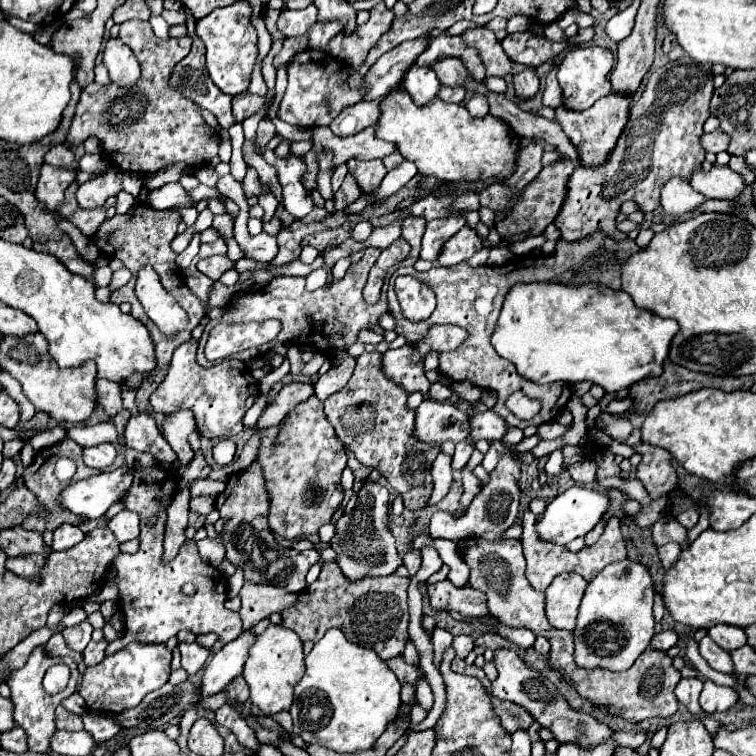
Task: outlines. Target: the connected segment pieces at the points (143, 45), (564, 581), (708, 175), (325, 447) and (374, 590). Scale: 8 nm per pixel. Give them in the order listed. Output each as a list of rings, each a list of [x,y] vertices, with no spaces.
[[[125,21],[119,39],[131,47],[141,65],[141,77],[135,87],[115,87],[115,83],[91,83],[81,91],[75,117],[71,121],[65,145],[79,145],[89,137],[97,137],[105,155],[123,173],[147,175],[169,163],[185,163],[189,167],[207,165],[219,149],[219,133],[211,129],[201,115],[199,105],[169,85],[173,67],[191,51],[191,37],[159,39],[153,35],[149,21]]]
[[[577,573],[559,575],[545,591],[545,613],[555,629],[573,631],[577,609],[583,599],[587,581]]]
[[[715,165],[709,171],[703,169],[693,171],[689,183],[695,191],[711,199],[735,199],[745,187],[743,177],[731,171],[727,165],[725,167]]]
[[[313,395],[289,411],[279,425],[279,433],[275,433],[275,427],[257,431],[261,433],[257,463],[261,463],[267,479],[267,493],[271,499],[267,519],[271,531],[289,541],[315,535],[321,525],[331,521],[343,501],[339,481],[343,469],[347,467],[347,451],[327,421],[323,403]]]
[[[325,561],[319,579],[307,585],[297,595],[297,601],[287,607],[287,611],[281,611],[283,625],[287,629],[293,629],[301,637],[301,641],[319,641],[327,629],[339,627],[351,643],[373,649],[381,659],[393,659],[403,653],[409,639],[407,587],[409,579],[399,575],[347,583],[339,567]]]

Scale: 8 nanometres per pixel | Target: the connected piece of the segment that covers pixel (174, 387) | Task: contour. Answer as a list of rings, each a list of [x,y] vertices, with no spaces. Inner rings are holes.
[[[189,339],[175,349],[167,379],[151,395],[151,405],[157,413],[165,415],[179,409],[191,409],[203,437],[215,441],[229,439],[243,431],[243,415],[255,403],[257,395],[261,395],[259,383],[253,379],[251,369],[237,359],[225,359],[211,369],[199,367],[195,361],[195,349],[195,339]]]

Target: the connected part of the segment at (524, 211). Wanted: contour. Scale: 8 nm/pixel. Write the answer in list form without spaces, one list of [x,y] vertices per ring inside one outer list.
[[[559,159],[559,161],[543,167],[541,173],[533,179],[533,183],[527,185],[527,189],[523,191],[523,197],[517,201],[515,209],[509,211],[507,219],[503,219],[499,225],[495,225],[495,229],[499,231],[499,235],[503,237],[503,241],[507,245],[523,241],[533,235],[541,235],[545,231],[545,227],[555,221],[555,215],[561,211],[561,205],[565,201],[567,181],[569,181],[573,169],[575,169],[575,163],[571,163],[571,159]]]

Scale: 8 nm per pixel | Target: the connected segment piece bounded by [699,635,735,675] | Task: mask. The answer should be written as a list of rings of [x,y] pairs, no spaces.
[[[705,635],[705,637],[701,639],[701,643],[699,643],[699,653],[701,653],[701,657],[703,657],[715,671],[721,671],[721,673],[727,673],[727,675],[733,675],[733,673],[735,673],[735,671],[733,671],[733,663],[731,663],[731,655],[729,655],[725,649],[721,649],[719,645],[715,645],[709,635]]]

